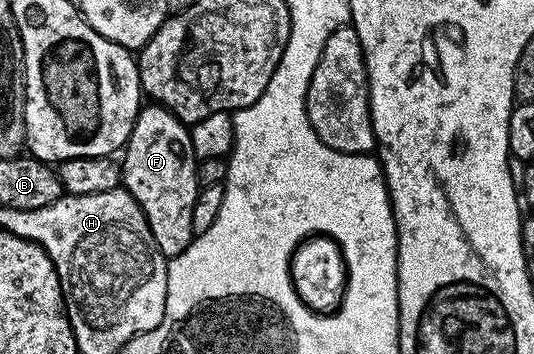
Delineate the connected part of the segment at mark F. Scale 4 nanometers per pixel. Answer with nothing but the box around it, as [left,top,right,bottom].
[122,105,197,260]

